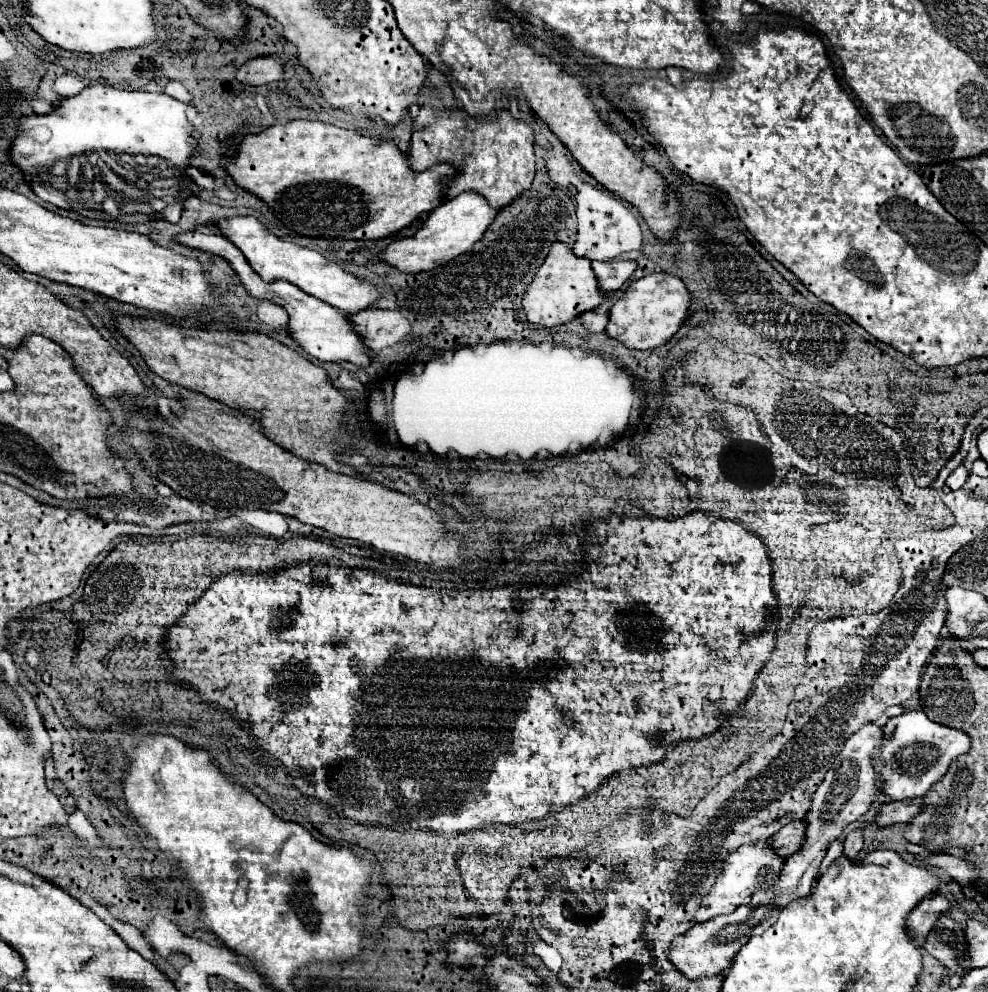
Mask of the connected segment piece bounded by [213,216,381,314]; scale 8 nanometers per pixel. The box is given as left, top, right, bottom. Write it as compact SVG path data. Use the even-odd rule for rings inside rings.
M253 216L221 218L221 220L215 220L213 226L219 232L223 232L223 236L227 236L227 240L231 240L243 252L243 256L247 256L247 262L251 264L251 268L265 282L275 282L275 280L291 282L297 288L301 288L303 292L307 292L309 296L323 298L327 304L341 310L343 314L353 314L353 312L365 310L369 304L373 304L375 300L381 298L379 290L373 284L343 272L337 264L333 264L331 260L327 260L325 256L321 256L315 250L301 248L293 242L285 242L285 240L277 238L267 228L263 228Z

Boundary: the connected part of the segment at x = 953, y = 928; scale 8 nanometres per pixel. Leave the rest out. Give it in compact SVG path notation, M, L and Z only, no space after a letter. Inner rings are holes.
M941 916L935 922L935 928L931 928L931 932L927 934L923 948L943 966L947 966L951 972L959 976L965 974L965 970L957 962L957 958L967 952L965 932L959 928L959 924L953 918Z

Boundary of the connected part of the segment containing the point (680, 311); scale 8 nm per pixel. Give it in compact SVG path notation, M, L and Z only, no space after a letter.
M653 272L645 278L633 280L625 290L623 298L619 298L609 310L609 324L607 334L609 338L619 340L627 348L649 350L663 346L671 336L681 328L683 320L689 316L691 296L685 284L671 274Z

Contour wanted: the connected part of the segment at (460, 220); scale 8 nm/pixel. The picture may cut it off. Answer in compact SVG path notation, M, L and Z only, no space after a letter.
M463 192L455 200L447 200L441 206L437 206L423 222L423 226L409 238L401 238L391 242L381 254L379 260L385 264L405 272L405 274L419 274L429 272L433 266L441 266L449 262L451 258L467 252L473 248L473 244L483 236L483 232L489 228L489 224L495 220L497 210L493 210L483 196L477 192Z

